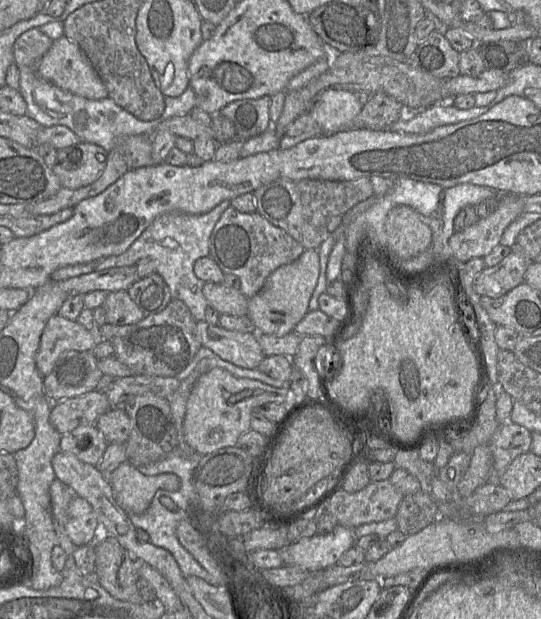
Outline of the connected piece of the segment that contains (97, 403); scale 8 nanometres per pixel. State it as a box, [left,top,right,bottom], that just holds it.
[49,389,110,434]

